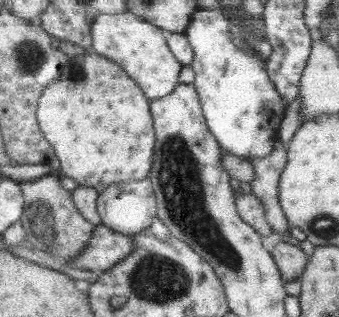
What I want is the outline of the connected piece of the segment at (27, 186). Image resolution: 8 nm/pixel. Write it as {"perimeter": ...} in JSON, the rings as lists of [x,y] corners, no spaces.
{"perimeter":[[[50,173],[34,180],[18,182],[23,198],[23,214],[20,218],[27,242],[35,249],[35,252],[46,253],[53,259],[71,261],[85,249],[94,230],[94,224],[85,220],[77,210],[72,199],[72,193],[66,190],[60,181],[59,173]]]}

